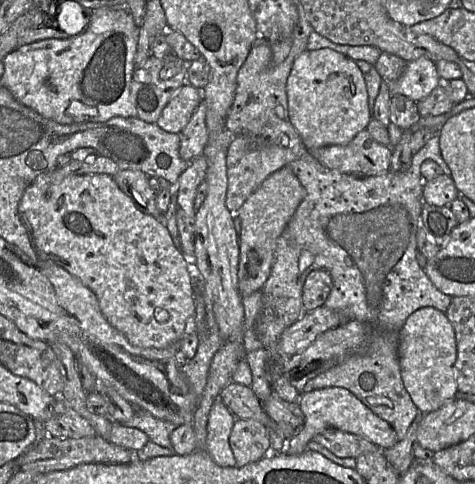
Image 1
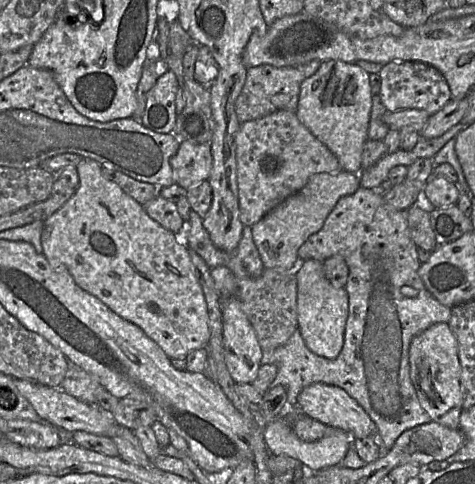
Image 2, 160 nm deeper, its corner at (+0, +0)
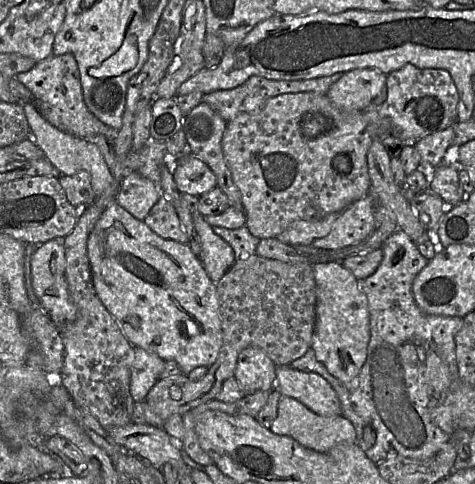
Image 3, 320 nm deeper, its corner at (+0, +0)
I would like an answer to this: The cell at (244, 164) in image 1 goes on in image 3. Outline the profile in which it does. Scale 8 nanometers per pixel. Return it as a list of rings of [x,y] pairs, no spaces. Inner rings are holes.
[[[315,92],[287,93],[268,99],[259,109],[239,114],[233,120],[227,122],[223,137],[223,151],[232,179],[242,196],[243,210],[246,213],[246,227],[252,235],[259,239],[277,238],[292,222],[298,220],[321,219],[331,213],[340,213],[354,202],[364,198],[370,193],[371,180],[368,171],[367,154],[371,143],[375,139],[382,141],[384,137],[394,136],[392,121],[379,113],[378,108],[369,107],[362,112],[346,112],[333,105],[326,94]],[[338,154],[349,155],[352,162],[352,170],[348,174],[340,174],[333,166],[333,159]]]

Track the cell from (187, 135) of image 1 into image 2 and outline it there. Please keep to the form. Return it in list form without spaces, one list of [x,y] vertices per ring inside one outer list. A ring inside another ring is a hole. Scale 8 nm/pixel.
[[[182,140],[179,149],[170,159],[175,184],[188,189],[207,181],[212,168],[212,154],[209,143],[192,143]]]

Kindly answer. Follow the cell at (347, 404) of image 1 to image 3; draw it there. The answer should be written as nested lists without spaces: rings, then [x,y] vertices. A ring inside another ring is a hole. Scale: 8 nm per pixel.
[[[289,365],[276,366],[275,374],[274,389],[282,396],[299,401],[317,415],[341,415],[337,393],[321,375],[296,370]]]

